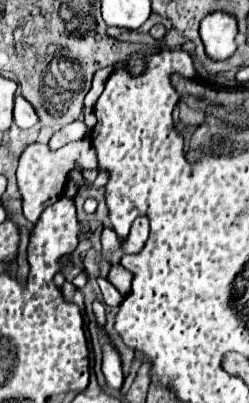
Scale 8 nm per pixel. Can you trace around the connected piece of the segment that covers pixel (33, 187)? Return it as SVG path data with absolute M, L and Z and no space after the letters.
M90 138L71 142L71 145L65 145L57 151L49 151L47 145L33 143L21 153L19 167L17 167L17 185L19 185L19 191L23 195L23 215L31 223L37 223L43 209L53 205L63 195L67 175L73 169L81 169L81 171L97 169L97 155L95 155Z

